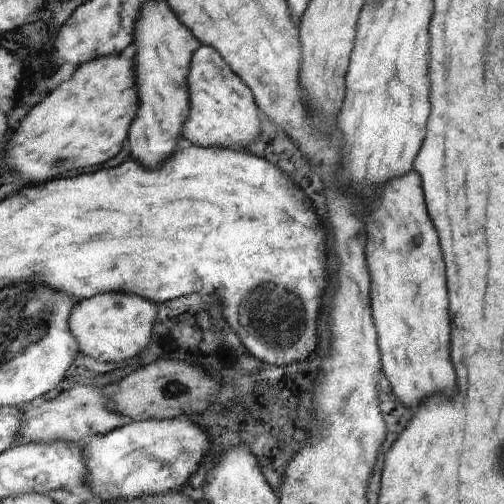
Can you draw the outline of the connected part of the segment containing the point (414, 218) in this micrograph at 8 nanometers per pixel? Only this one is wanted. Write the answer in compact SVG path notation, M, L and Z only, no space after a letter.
M406 174L398 182L382 189L382 198L370 216L370 270L374 270L374 318L378 318L378 338L382 338L382 370L390 380L394 394L412 406L434 392L450 392L456 386L454 366L450 362L450 316L446 266L438 244L438 232L432 226L422 194L420 176Z

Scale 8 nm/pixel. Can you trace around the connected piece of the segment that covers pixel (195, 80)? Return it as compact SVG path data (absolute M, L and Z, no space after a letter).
M203 45L197 51L189 82L193 114L186 126L186 139L205 148L221 147L239 151L244 151L246 144L258 140L262 132L262 117L253 92L214 46Z

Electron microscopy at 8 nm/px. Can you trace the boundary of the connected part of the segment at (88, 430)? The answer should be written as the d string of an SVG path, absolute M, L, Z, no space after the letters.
M76 385L70 391L61 393L54 400L45 400L40 406L32 402L21 408L25 422L21 422L23 444L54 444L54 442L78 443L84 438L109 434L124 425L120 414L111 411L108 398L101 388Z

